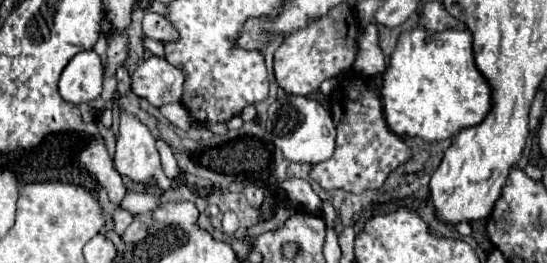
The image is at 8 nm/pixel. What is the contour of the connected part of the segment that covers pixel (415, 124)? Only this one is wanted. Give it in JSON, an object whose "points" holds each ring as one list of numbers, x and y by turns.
{"points":[[416,27,400,35,398,47,390,57,390,67,384,73,384,85,382,85,384,117,388,127,396,135,408,135,408,137,416,135,426,141,450,139,458,135,460,129,480,125,486,119,486,115,492,109,492,87,474,63,471,33,458,31,458,29,446,29,442,33,432,35,430,43,424,43,424,37,426,37,426,31,422,27]]}

